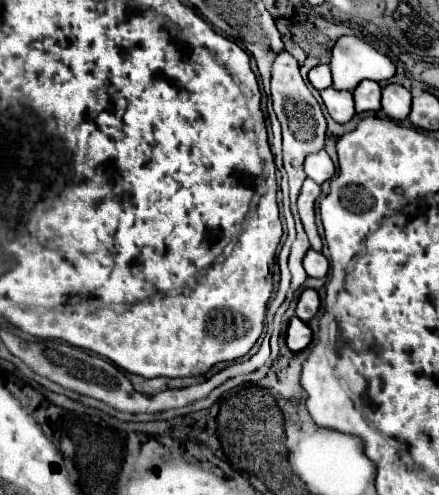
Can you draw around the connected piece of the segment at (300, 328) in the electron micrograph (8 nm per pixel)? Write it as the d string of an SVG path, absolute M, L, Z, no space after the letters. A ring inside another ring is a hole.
M293 317L289 323L289 329L287 329L287 347L291 351L303 351L311 343L311 339L313 339L313 335L311 335L309 325L303 323L301 319Z

